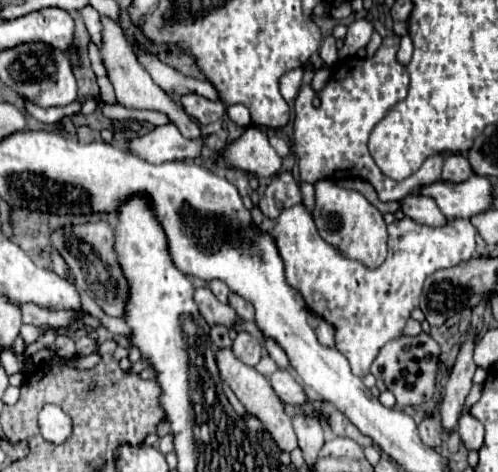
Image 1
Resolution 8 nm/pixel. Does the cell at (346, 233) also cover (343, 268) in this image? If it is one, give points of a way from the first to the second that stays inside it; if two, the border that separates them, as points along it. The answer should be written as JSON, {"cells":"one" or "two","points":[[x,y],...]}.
{"cells":"two","points":[[312,212],[321,239],[337,249],[343,257],[360,261],[369,269],[377,269],[387,258],[387,224]]}

